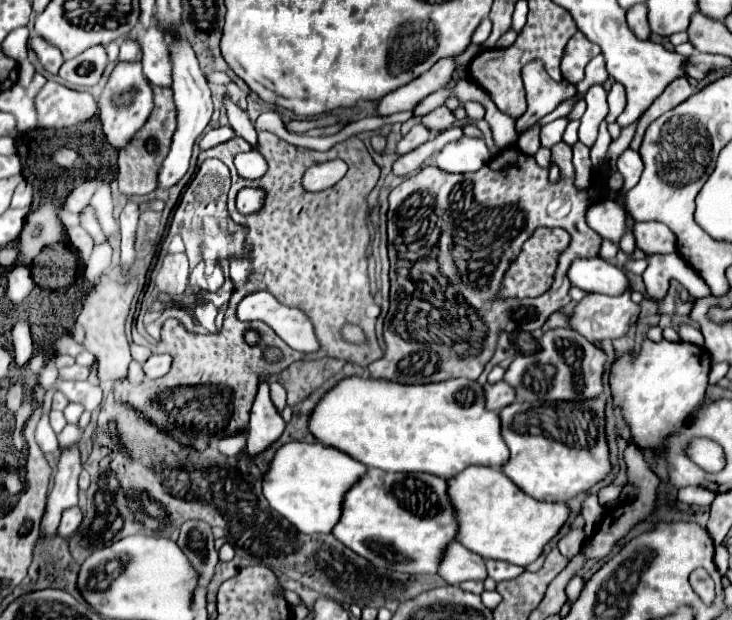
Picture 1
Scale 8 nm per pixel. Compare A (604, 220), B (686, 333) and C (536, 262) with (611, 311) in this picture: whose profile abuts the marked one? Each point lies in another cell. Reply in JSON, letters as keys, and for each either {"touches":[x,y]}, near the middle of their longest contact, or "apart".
{"A":"apart","B":"apart","C":"apart"}

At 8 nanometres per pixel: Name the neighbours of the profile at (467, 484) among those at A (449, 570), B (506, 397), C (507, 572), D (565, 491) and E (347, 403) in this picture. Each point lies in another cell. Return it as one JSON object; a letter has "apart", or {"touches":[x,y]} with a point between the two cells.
{"A":{"touches":[470,549]},"B":"apart","C":{"touches":[505,561]},"D":{"touches":[528,493]},"E":{"touches":[474,465]}}

